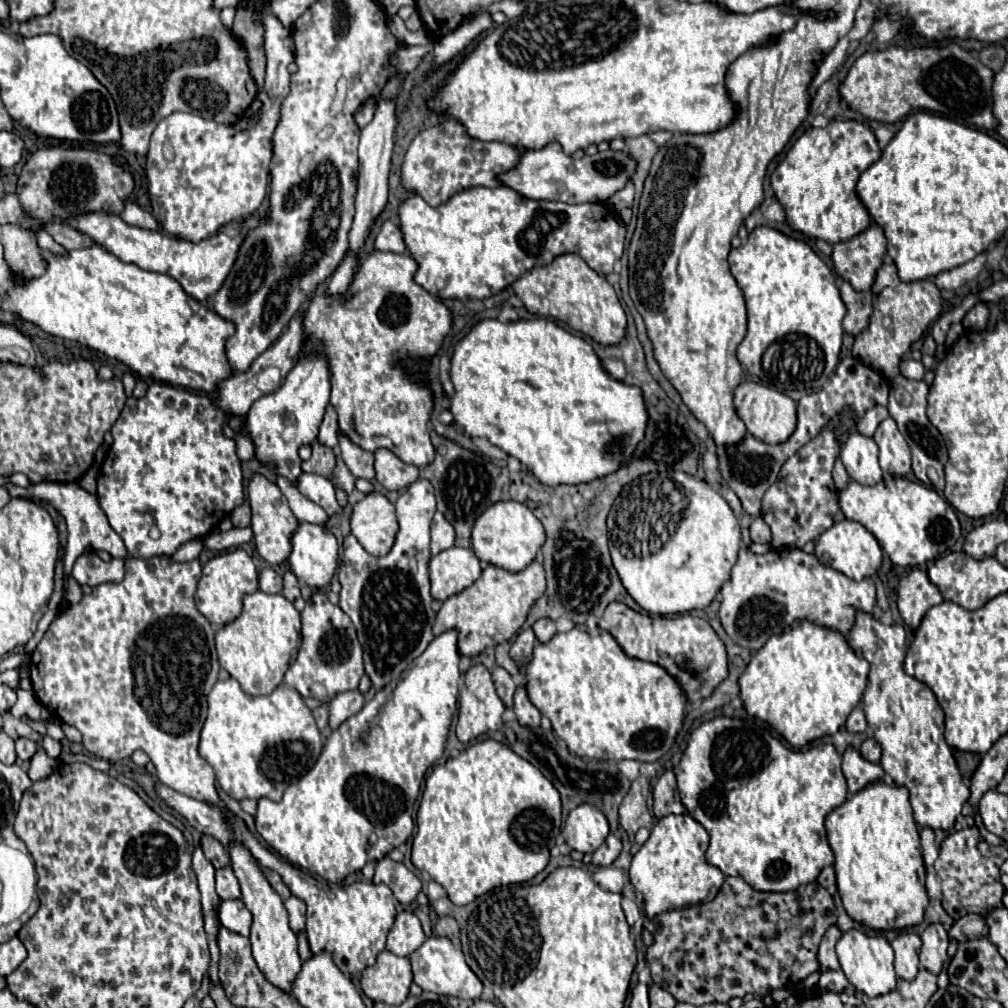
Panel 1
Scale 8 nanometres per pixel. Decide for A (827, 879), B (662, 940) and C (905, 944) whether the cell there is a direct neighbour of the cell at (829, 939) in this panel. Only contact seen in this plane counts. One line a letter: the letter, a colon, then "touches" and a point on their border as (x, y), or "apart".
A: apart
B: touches (819, 944)
C: apart

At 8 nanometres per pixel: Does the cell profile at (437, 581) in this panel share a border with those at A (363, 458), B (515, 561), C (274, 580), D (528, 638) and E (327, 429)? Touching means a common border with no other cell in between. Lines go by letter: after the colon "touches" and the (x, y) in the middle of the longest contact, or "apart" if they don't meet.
A: apart
B: touches (475, 553)
C: apart
D: apart
E: apart

